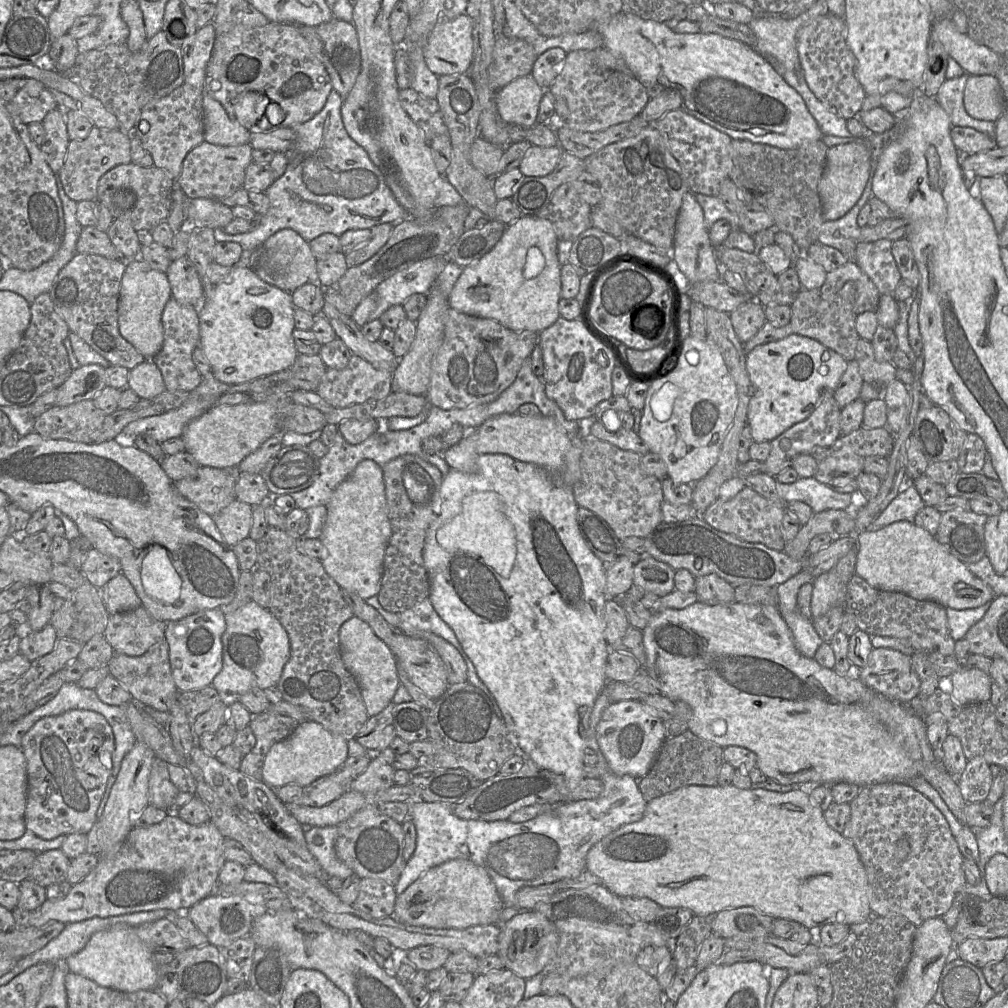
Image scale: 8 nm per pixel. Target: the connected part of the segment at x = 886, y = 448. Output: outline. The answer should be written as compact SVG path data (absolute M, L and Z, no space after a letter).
M861 426L859 429L841 435L828 449L827 457L817 463L817 469L813 477L819 482L829 486L842 486L851 479L856 479L863 471L864 460L868 456L888 457L894 448L894 436L887 427L867 429Z

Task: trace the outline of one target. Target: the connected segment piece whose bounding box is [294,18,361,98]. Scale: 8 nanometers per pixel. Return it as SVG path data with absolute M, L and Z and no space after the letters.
M333 18L330 22L316 27L302 24L294 25L297 27L298 32L306 39L313 53L324 64L330 76L333 89L342 98L345 98L352 90L361 71L361 53L354 24Z

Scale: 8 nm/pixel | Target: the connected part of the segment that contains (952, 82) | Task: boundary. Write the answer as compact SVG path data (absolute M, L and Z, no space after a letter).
M965 72L960 77L946 79L934 98L950 117L952 126L970 127L995 139L995 122L974 119L964 107L964 89L969 76Z

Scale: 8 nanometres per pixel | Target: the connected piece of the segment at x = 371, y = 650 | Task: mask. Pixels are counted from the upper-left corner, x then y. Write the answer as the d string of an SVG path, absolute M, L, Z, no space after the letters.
M357 616L345 621L339 631L342 660L357 681L369 717L379 714L390 702L400 684L397 660L365 621Z

